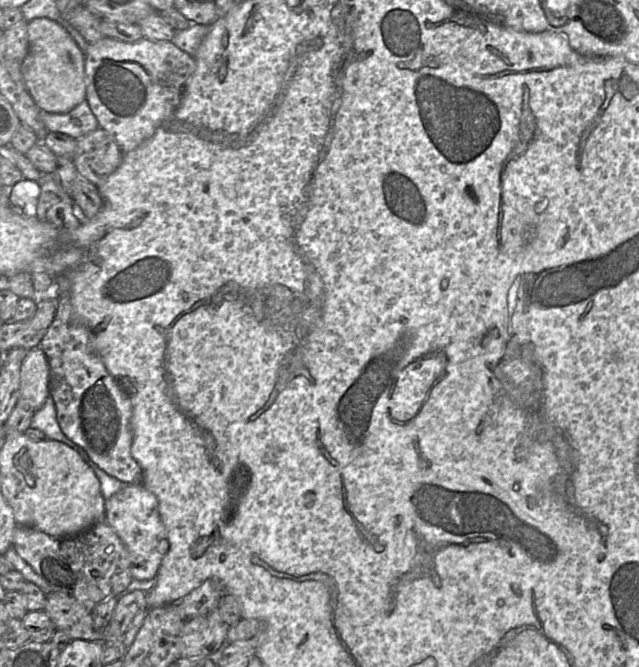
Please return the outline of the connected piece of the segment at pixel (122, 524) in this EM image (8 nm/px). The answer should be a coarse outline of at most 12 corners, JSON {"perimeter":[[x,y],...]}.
{"perimeter":[[125,484],[105,521],[127,548],[133,579],[155,578],[169,549],[157,497]]}

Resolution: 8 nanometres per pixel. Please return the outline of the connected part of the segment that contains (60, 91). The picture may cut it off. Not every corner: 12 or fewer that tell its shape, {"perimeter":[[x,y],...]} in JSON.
{"perimeter":[[49,18],[27,26],[21,65],[40,110],[86,99],[85,54]]}

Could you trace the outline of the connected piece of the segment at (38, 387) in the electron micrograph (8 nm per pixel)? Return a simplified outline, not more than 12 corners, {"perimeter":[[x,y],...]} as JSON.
{"perimeter":[[40,346],[20,371],[20,396],[37,411],[49,396],[50,370]]}

